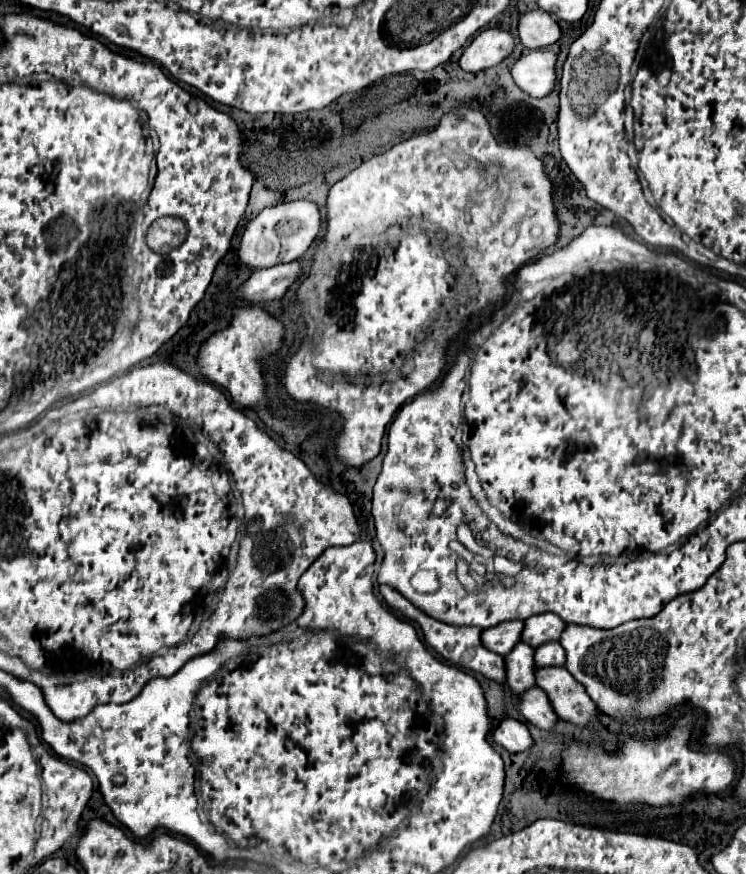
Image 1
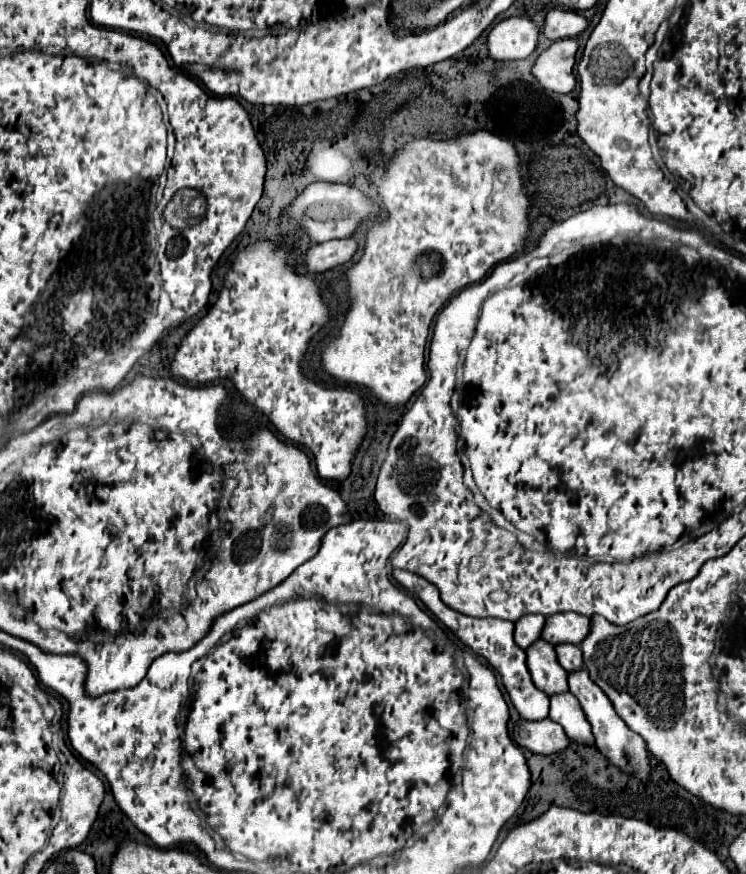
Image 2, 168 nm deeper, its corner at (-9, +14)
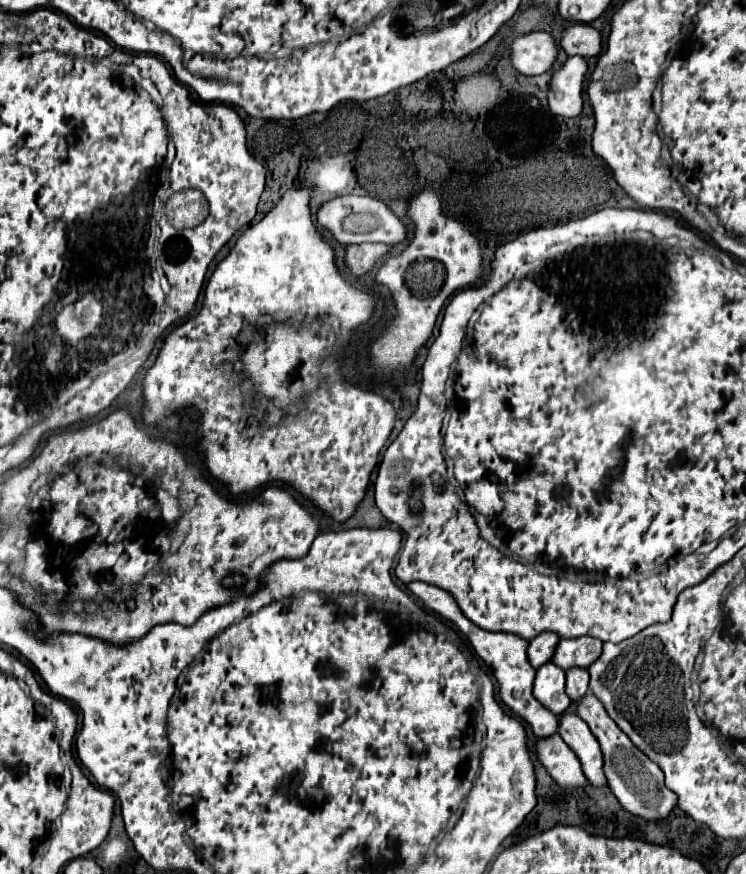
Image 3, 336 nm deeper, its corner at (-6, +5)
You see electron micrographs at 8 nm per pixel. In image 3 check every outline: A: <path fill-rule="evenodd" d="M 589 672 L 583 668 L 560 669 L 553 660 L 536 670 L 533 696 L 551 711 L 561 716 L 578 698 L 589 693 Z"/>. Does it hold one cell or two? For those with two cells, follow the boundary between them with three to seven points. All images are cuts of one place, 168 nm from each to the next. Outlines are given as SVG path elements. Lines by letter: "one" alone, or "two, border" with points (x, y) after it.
A: two, border (565, 670), (565, 693), (573, 702)

